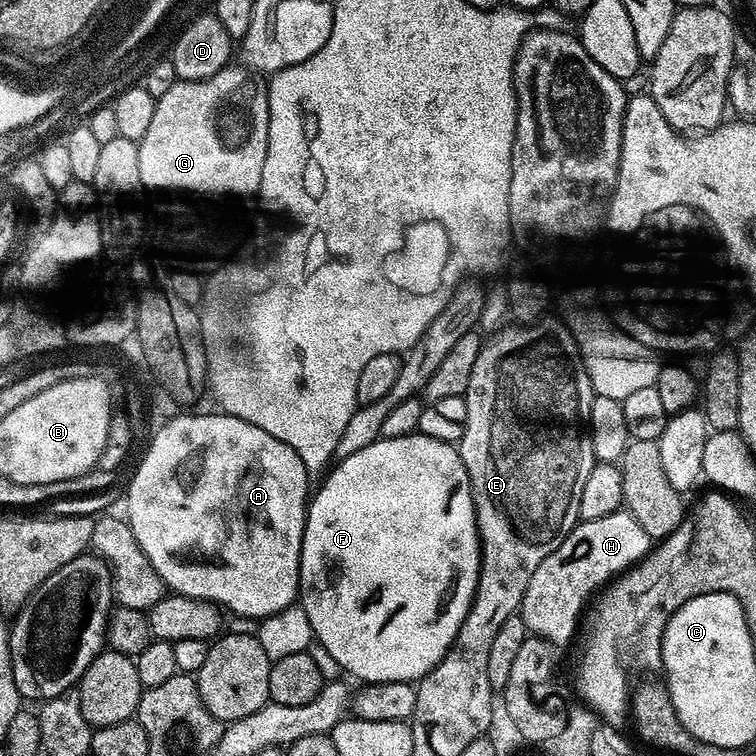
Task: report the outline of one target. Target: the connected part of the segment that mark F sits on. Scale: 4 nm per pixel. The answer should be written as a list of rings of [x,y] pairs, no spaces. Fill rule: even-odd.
[[[419,434],[390,438],[389,440],[381,438],[370,446],[358,450],[358,454],[343,457],[339,463],[323,477],[323,479],[325,478],[324,485],[317,492],[315,489],[308,506],[308,521],[304,527],[302,554],[300,555],[298,603],[310,617],[315,643],[324,647],[325,654],[342,671],[357,676],[364,684],[402,682],[403,680],[418,682],[427,672],[432,672],[434,666],[438,666],[438,662],[444,660],[444,656],[450,650],[450,646],[470,610],[478,586],[480,531],[476,525],[476,507],[472,497],[470,474],[462,462],[457,445],[438,442],[438,438]]]

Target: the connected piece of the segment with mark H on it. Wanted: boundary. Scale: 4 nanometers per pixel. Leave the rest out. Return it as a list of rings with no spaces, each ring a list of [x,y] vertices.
[[[627,510],[606,514],[606,518],[597,520],[581,520],[562,546],[558,546],[558,550],[534,570],[530,586],[526,586],[526,594],[520,603],[520,619],[533,637],[540,637],[553,646],[570,643],[576,636],[576,627],[581,627],[580,615],[584,607],[589,607],[598,590],[635,568],[648,556],[653,544],[646,530],[638,526]]]

